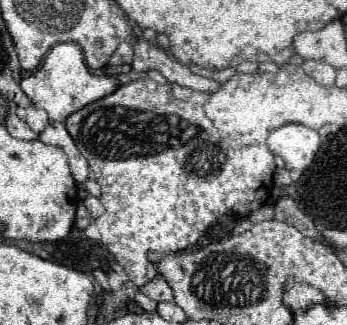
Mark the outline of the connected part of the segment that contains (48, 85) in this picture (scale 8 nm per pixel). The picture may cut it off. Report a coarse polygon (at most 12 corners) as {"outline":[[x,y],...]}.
{"outline":[[57,43],[21,81],[51,121],[113,93],[77,43]]}

